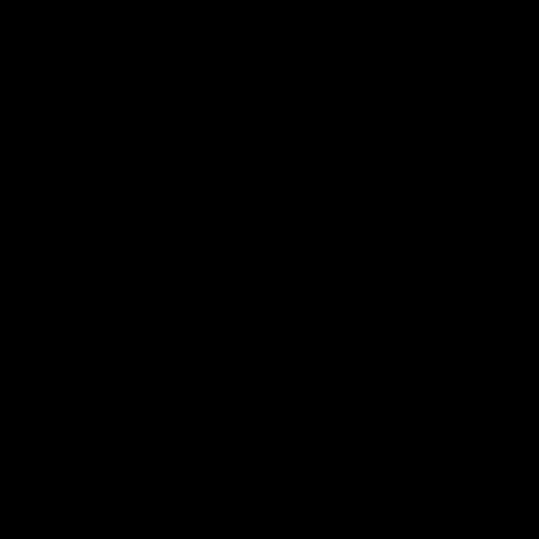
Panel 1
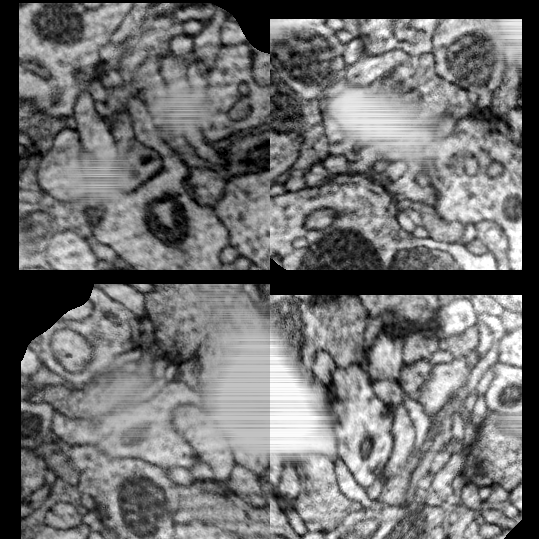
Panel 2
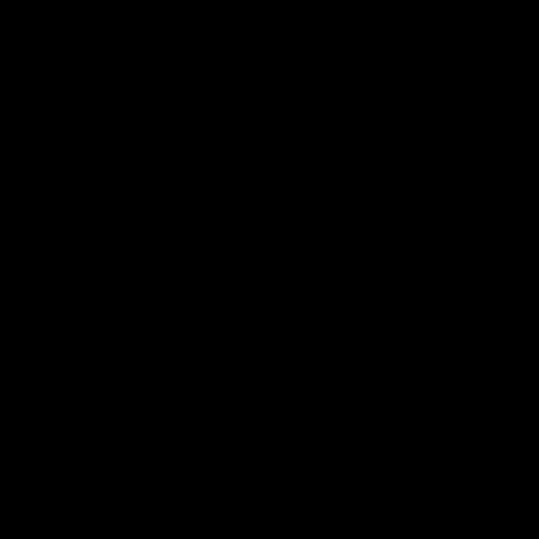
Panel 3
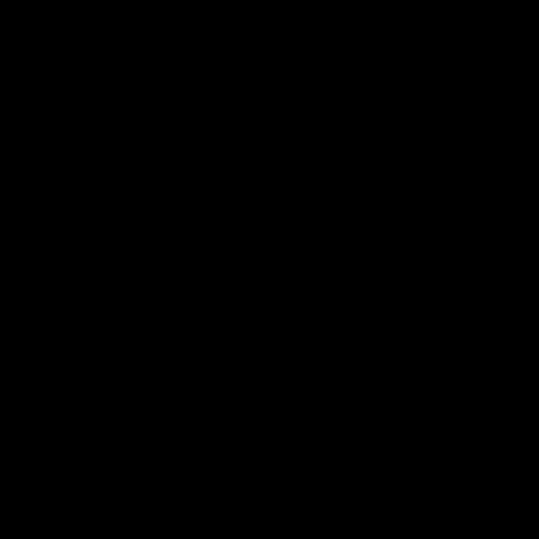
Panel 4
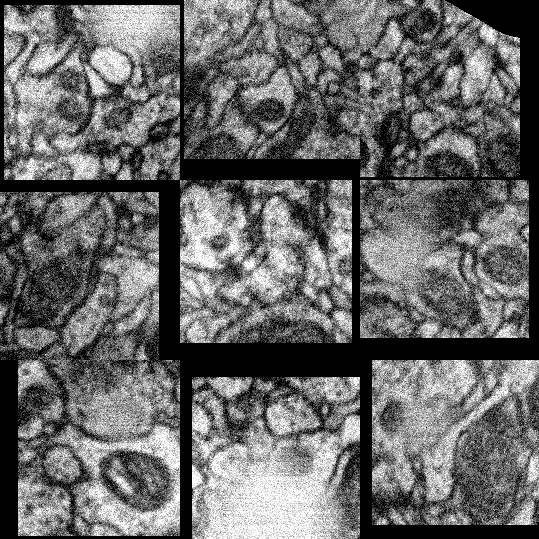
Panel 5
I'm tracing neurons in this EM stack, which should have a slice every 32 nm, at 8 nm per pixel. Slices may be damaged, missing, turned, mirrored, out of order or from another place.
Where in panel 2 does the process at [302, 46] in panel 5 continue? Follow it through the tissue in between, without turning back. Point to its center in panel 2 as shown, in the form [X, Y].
[462, 345]

